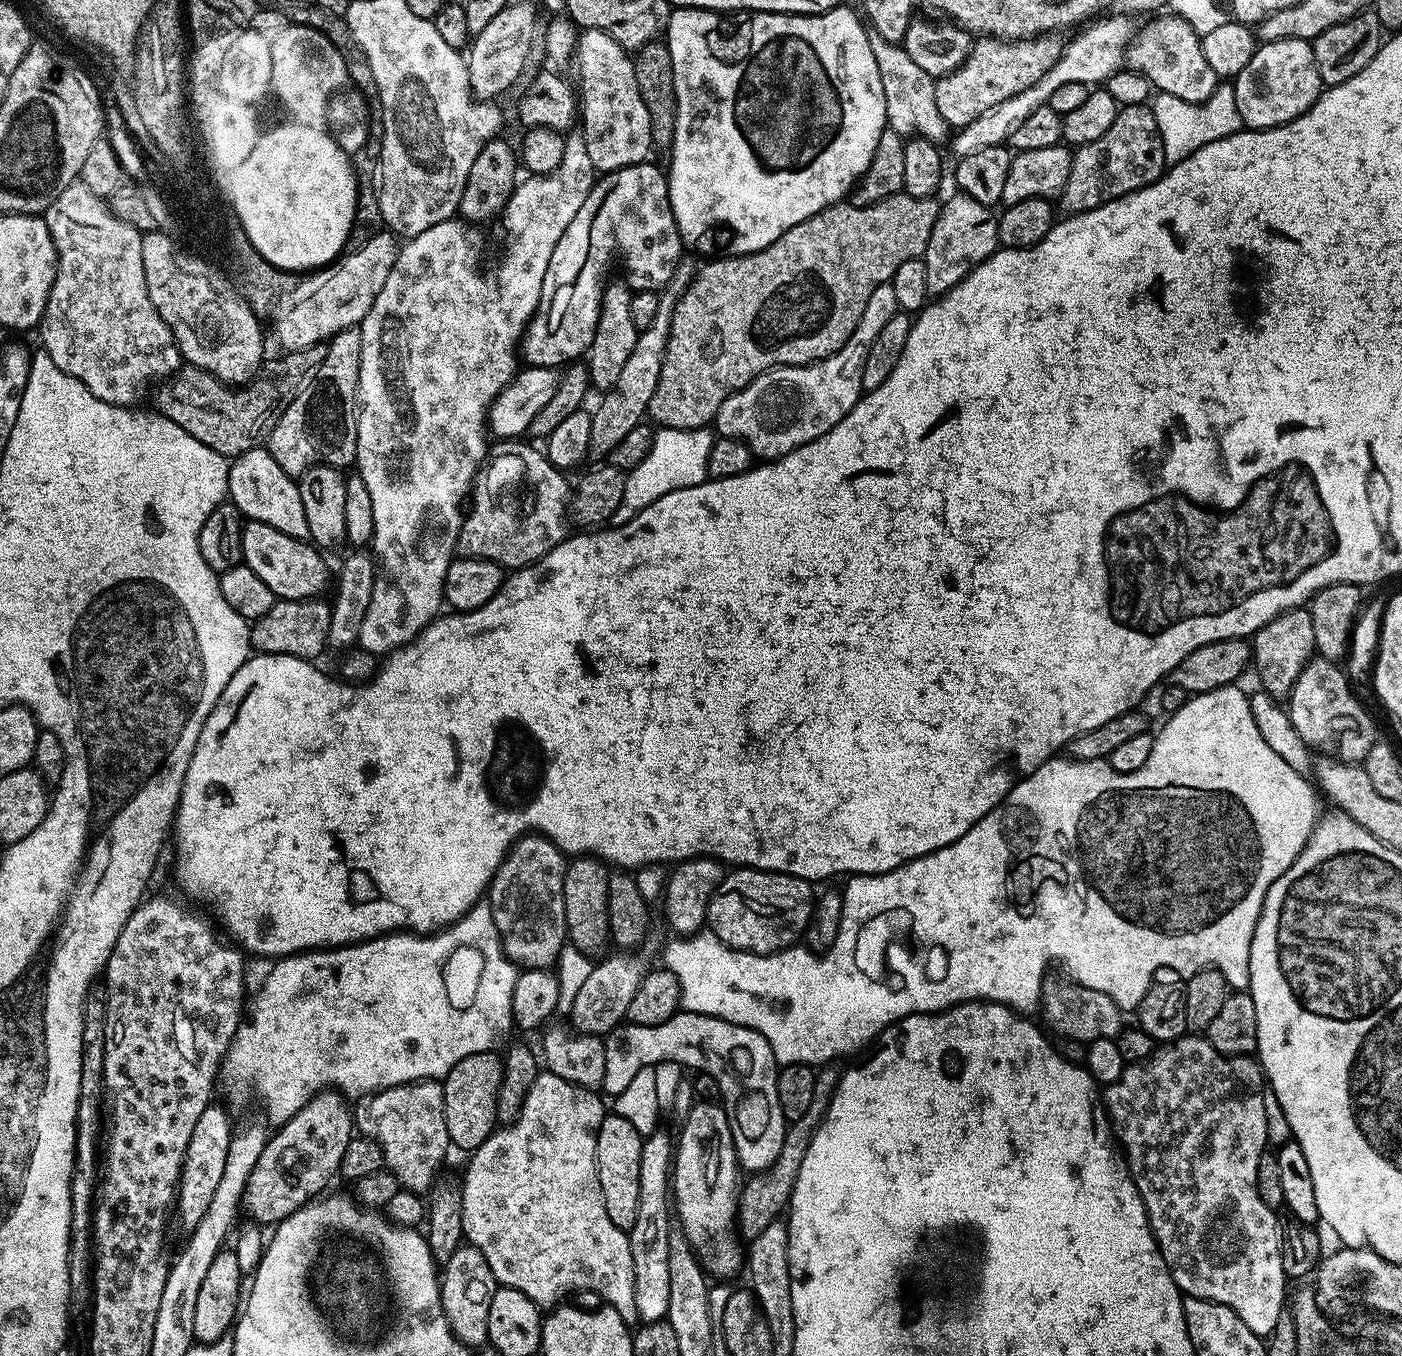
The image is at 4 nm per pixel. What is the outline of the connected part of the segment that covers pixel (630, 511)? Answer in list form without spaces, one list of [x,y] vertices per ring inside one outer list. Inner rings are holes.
[[[684,434],[673,448],[654,450],[647,456],[638,469],[638,474],[632,474],[625,479],[622,502],[618,510],[613,514],[613,525],[625,524],[634,518],[636,512],[641,512],[650,502],[658,502],[662,494],[670,494],[674,490],[689,488],[695,484],[703,484],[709,479],[708,475],[708,450],[696,440],[691,440],[691,435]],[[640,475],[640,476],[636,476]]]

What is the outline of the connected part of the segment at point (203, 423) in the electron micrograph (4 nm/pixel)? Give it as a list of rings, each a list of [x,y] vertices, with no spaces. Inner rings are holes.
[[[327,343],[311,344],[306,349],[285,351],[282,356],[265,359],[258,375],[239,386],[226,384],[206,370],[181,366],[167,382],[155,385],[152,400],[155,411],[170,418],[186,434],[198,438],[210,450],[225,458],[235,458],[261,447],[278,426],[278,418],[308,383],[313,372],[326,358]]]

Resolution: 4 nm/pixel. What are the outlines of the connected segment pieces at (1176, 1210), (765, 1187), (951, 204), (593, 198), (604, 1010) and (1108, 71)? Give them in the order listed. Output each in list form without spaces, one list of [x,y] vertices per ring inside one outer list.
[[[1185,1034],[1177,1040],[1169,1040],[1163,1046],[1138,1064],[1128,1064],[1120,1078],[1107,1085],[1103,1089],[1102,1099],[1108,1110],[1108,1119],[1114,1129],[1115,1139],[1122,1149],[1123,1159],[1128,1170],[1132,1174],[1132,1181],[1136,1189],[1140,1191],[1142,1202],[1146,1206],[1148,1221],[1152,1227],[1152,1233],[1156,1239],[1156,1245],[1160,1247],[1162,1258],[1179,1286],[1184,1296],[1197,1296],[1203,1300],[1213,1300],[1222,1306],[1230,1306],[1250,1330],[1261,1338],[1272,1335],[1274,1326],[1278,1326],[1278,1318],[1285,1311],[1286,1296],[1284,1300],[1284,1283],[1286,1277],[1282,1270],[1282,1246],[1284,1245],[1284,1230],[1282,1220],[1273,1209],[1258,1198],[1256,1189],[1256,1175],[1258,1174],[1258,1162],[1265,1155],[1268,1135],[1266,1134],[1266,1106],[1262,1106],[1262,1094],[1266,1087],[1266,1077],[1257,1061],[1251,1055],[1247,1056],[1223,1056],[1218,1050],[1214,1050],[1212,1043],[1200,1034]]]
[[[832,1066],[821,1067],[816,1072],[814,1102],[810,1102],[810,1110],[806,1110],[806,1114],[802,1114],[802,1118],[791,1121],[785,1127],[782,1150],[778,1154],[776,1161],[772,1163],[772,1167],[767,1168],[764,1172],[749,1175],[746,1183],[741,1187],[736,1201],[734,1224],[738,1232],[740,1228],[741,1234],[745,1236],[745,1241],[750,1242],[754,1238],[758,1238],[758,1234],[779,1217],[776,1215],[779,1212],[781,1215],[787,1209],[792,1199],[792,1187],[800,1169],[800,1160],[806,1158],[806,1150],[814,1138],[816,1127],[824,1121],[828,1104],[832,1101],[832,1095],[840,1078],[841,1073],[839,1071],[835,1072]]]
[[[955,195],[943,201],[938,222],[934,222],[929,245],[922,257],[926,266],[926,286],[933,297],[943,296],[958,286],[962,278],[970,275],[973,268],[978,267],[998,248],[997,217],[993,209],[982,202],[974,202],[974,198],[969,196]]]
[[[652,163],[631,164],[617,172],[601,175],[590,194],[586,194],[586,202],[582,202],[570,226],[566,226],[566,234],[558,238],[558,246],[554,246],[554,254],[550,254],[550,266],[546,266],[546,282],[542,282],[542,298],[538,302],[538,310],[533,314],[520,341],[518,352],[525,365],[559,369],[579,361],[592,347],[604,289],[609,279],[608,267],[615,256],[620,256],[624,263],[624,272],[628,275],[626,284],[633,293],[659,293],[660,288],[671,282],[676,272],[676,263],[680,260],[682,241],[670,206],[665,169]]]
[[[636,954],[605,955],[601,964],[597,963],[591,970],[586,982],[576,992],[572,992],[572,1009],[568,1016],[572,1019],[571,1027],[582,1036],[599,1036],[601,1038],[625,1023],[630,1001],[638,991],[646,971],[644,960]]]
[[[1111,14],[1112,16],[1102,20],[1097,19],[1083,27],[1082,31],[1069,45],[1061,49],[1058,62],[1042,74],[1042,78],[1028,86],[1021,94],[1016,94],[1004,102],[998,103],[986,114],[979,115],[974,122],[970,122],[964,128],[959,129],[953,140],[952,148],[957,157],[969,156],[977,150],[986,149],[987,146],[1007,143],[1014,132],[1022,126],[1027,115],[1047,104],[1050,95],[1061,86],[1071,82],[1082,82],[1089,86],[1105,83],[1116,72],[1120,71],[1126,60],[1128,45],[1132,43],[1138,32],[1129,15]]]

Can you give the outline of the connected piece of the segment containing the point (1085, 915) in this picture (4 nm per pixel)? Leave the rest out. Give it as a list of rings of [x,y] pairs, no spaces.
[[[1229,686],[1227,688],[1215,688],[1209,692],[1197,692],[1189,698],[1181,709],[1171,713],[1167,717],[1168,721],[1164,724],[1164,729],[1159,733],[1155,733],[1152,749],[1150,750],[1150,758],[1146,758],[1146,766],[1142,766],[1142,770],[1134,770],[1130,774],[1122,774],[1112,769],[1107,760],[1074,760],[1071,758],[1053,758],[1047,760],[1042,766],[1038,766],[1036,772],[1030,773],[1029,776],[1017,779],[1009,792],[1004,795],[1003,800],[1000,801],[996,807],[992,808],[985,814],[985,816],[978,821],[970,830],[966,830],[966,834],[962,834],[962,838],[958,838],[950,846],[939,848],[937,852],[931,852],[925,856],[919,856],[917,860],[910,860],[907,864],[900,865],[892,872],[878,872],[870,876],[862,876],[859,874],[853,875],[852,880],[845,888],[842,888],[842,895],[844,897],[844,917],[840,923],[838,930],[838,938],[834,938],[834,946],[830,946],[830,950],[823,954],[817,954],[810,951],[806,946],[789,946],[780,949],[779,952],[744,952],[741,948],[732,948],[728,944],[723,944],[717,936],[710,930],[701,930],[687,938],[672,938],[668,945],[664,948],[664,960],[662,960],[663,967],[667,968],[669,972],[673,972],[680,983],[680,1007],[685,1012],[693,1012],[694,1014],[704,1014],[706,1016],[717,1016],[731,1024],[738,1026],[746,1026],[750,1030],[754,1030],[758,1034],[762,1034],[762,1038],[766,1038],[766,1042],[770,1042],[772,1053],[776,1059],[777,1065],[783,1066],[786,1064],[807,1064],[809,1066],[824,1066],[835,1056],[844,1056],[847,1052],[856,1052],[863,1044],[871,1045],[880,1033],[890,1027],[891,1024],[898,1023],[902,1018],[907,1016],[914,1016],[917,1014],[931,1014],[934,1012],[942,1012],[945,1008],[951,1008],[953,1004],[964,1004],[968,1000],[989,1000],[995,1004],[1007,1004],[1016,1012],[1021,1014],[1032,1014],[1032,1011],[1039,1009],[1042,1004],[1042,985],[1045,983],[1046,975],[1044,971],[1048,968],[1048,963],[1051,960],[1061,960],[1062,963],[1068,964],[1068,968],[1072,971],[1071,979],[1075,983],[1086,986],[1090,990],[1102,990],[1102,994],[1106,994],[1119,1007],[1121,1013],[1128,1014],[1128,1012],[1135,1013],[1139,1009],[1142,998],[1148,993],[1149,988],[1154,983],[1155,974],[1159,968],[1173,968],[1181,978],[1193,976],[1196,972],[1200,972],[1203,968],[1217,968],[1218,971],[1226,978],[1229,989],[1244,990],[1247,989],[1250,982],[1250,942],[1254,938],[1254,930],[1256,923],[1260,917],[1260,911],[1264,905],[1266,894],[1270,890],[1270,886],[1278,878],[1282,878],[1282,874],[1286,874],[1286,870],[1291,864],[1300,857],[1301,850],[1306,846],[1306,842],[1310,838],[1310,834],[1314,830],[1317,820],[1322,815],[1322,807],[1320,808],[1321,797],[1318,795],[1317,789],[1310,783],[1307,775],[1296,772],[1288,763],[1282,758],[1278,758],[1278,754],[1274,754],[1274,750],[1270,750],[1269,744],[1262,739],[1262,734],[1258,734],[1258,722],[1254,722],[1254,714],[1252,713],[1252,702],[1249,693],[1243,692],[1240,686]]]

